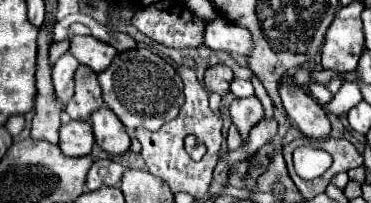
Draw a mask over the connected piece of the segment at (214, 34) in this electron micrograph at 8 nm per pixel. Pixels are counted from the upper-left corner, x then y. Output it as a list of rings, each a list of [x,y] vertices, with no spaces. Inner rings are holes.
[[[215,16],[205,26],[203,42],[205,46],[219,50],[219,52],[247,56],[247,50],[251,48],[251,34],[245,28],[239,28],[237,24],[231,24],[223,20],[221,16]]]

